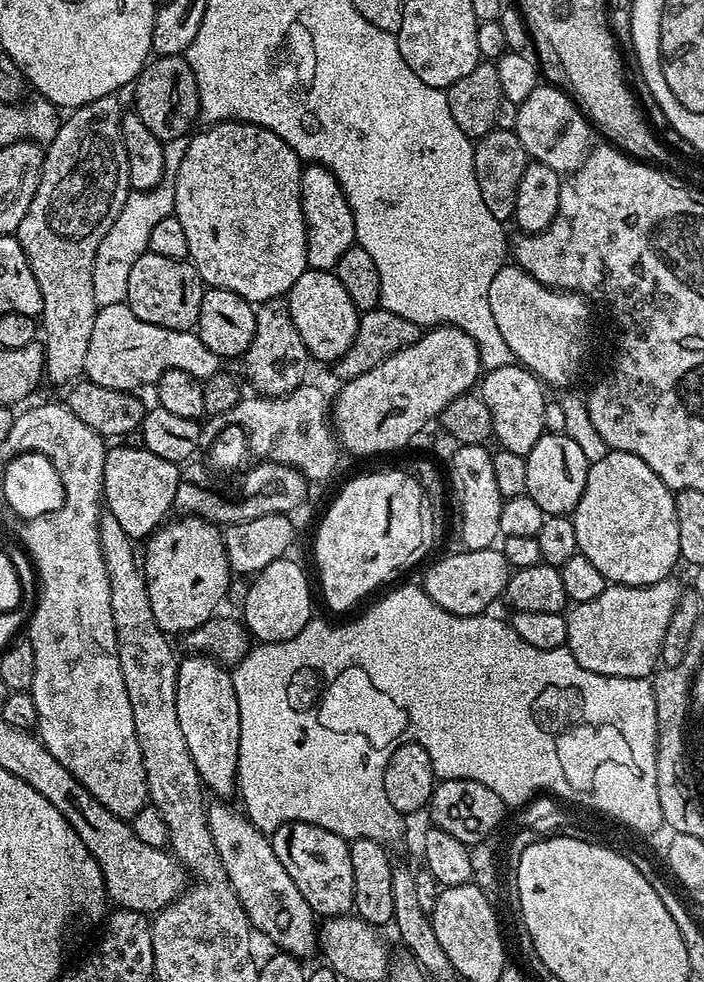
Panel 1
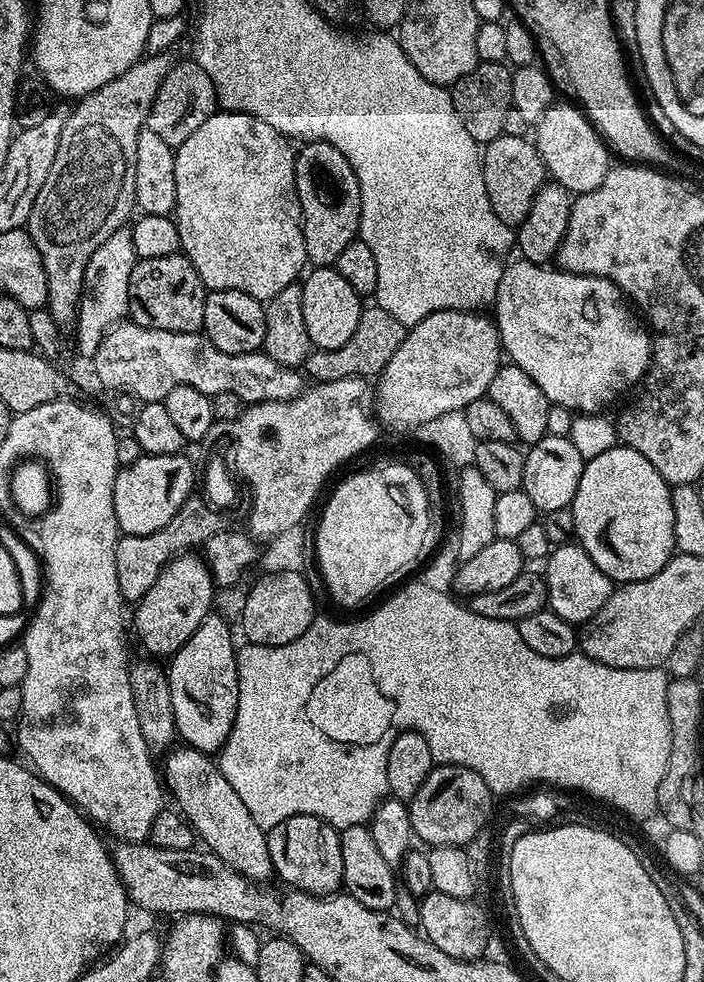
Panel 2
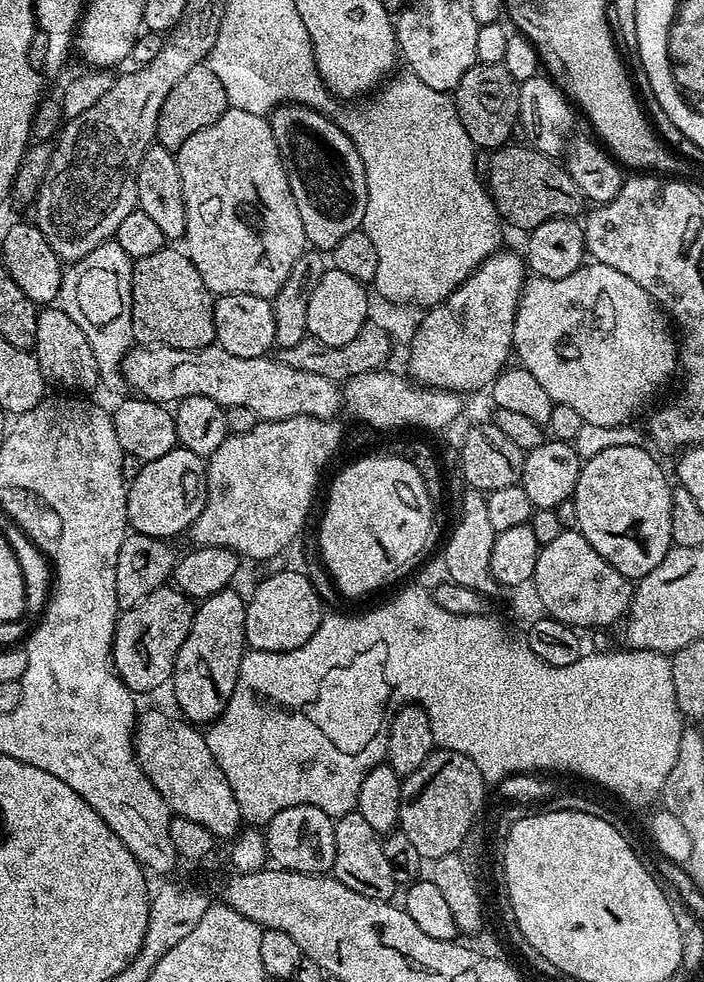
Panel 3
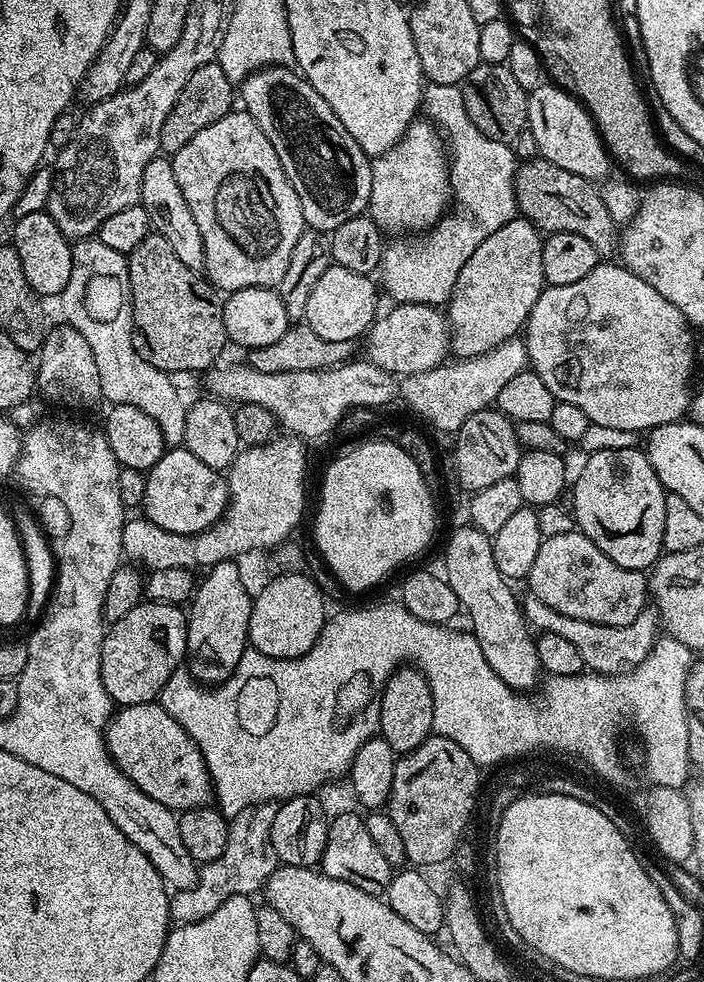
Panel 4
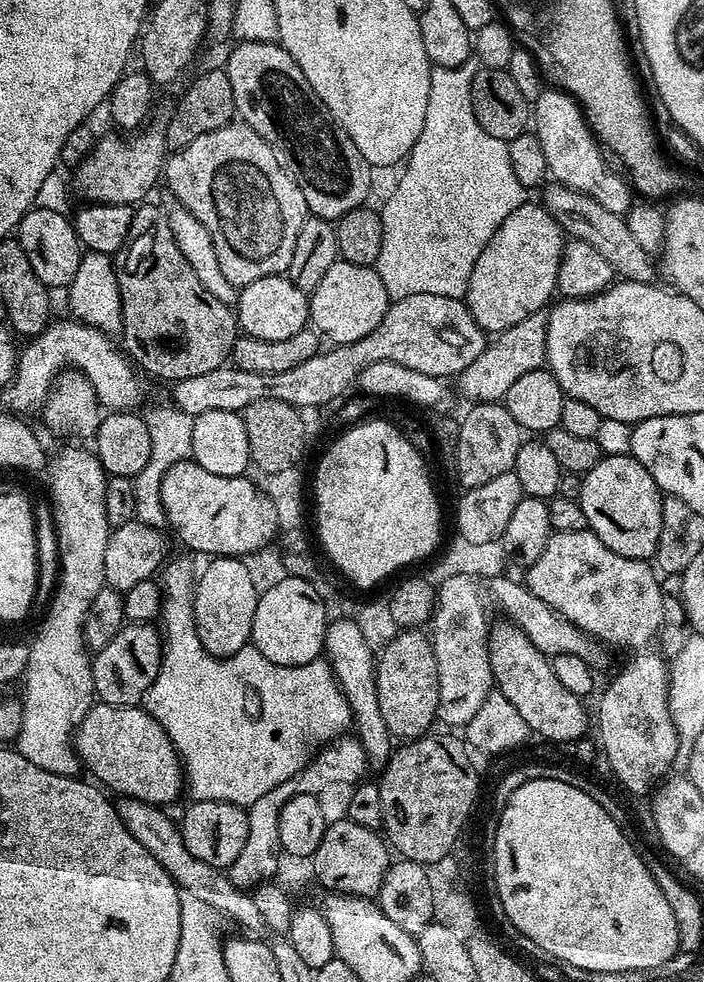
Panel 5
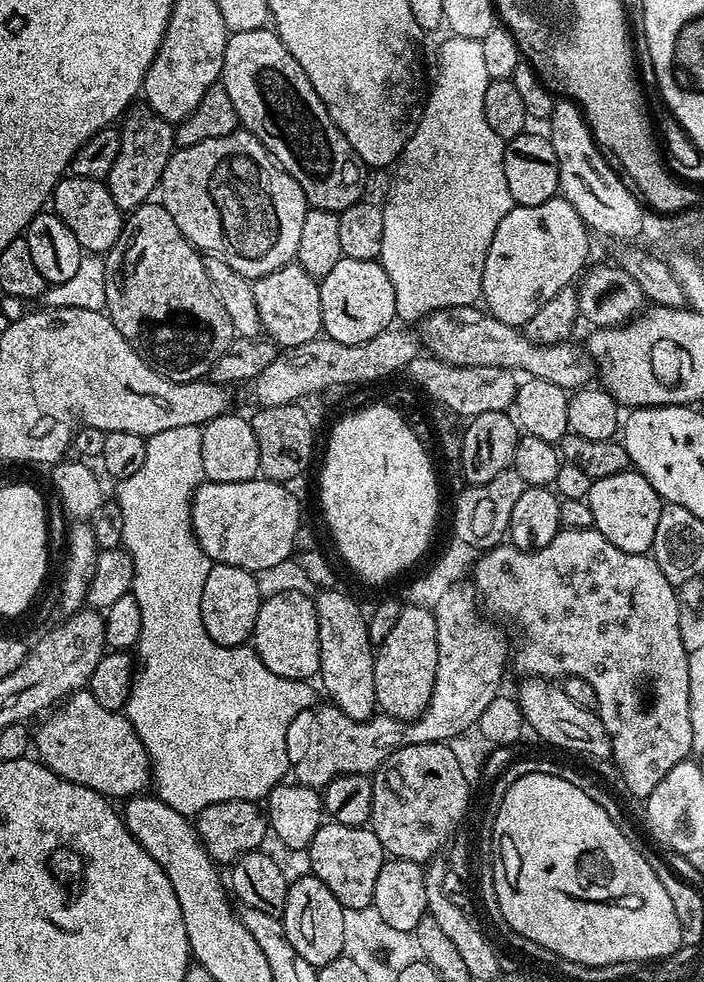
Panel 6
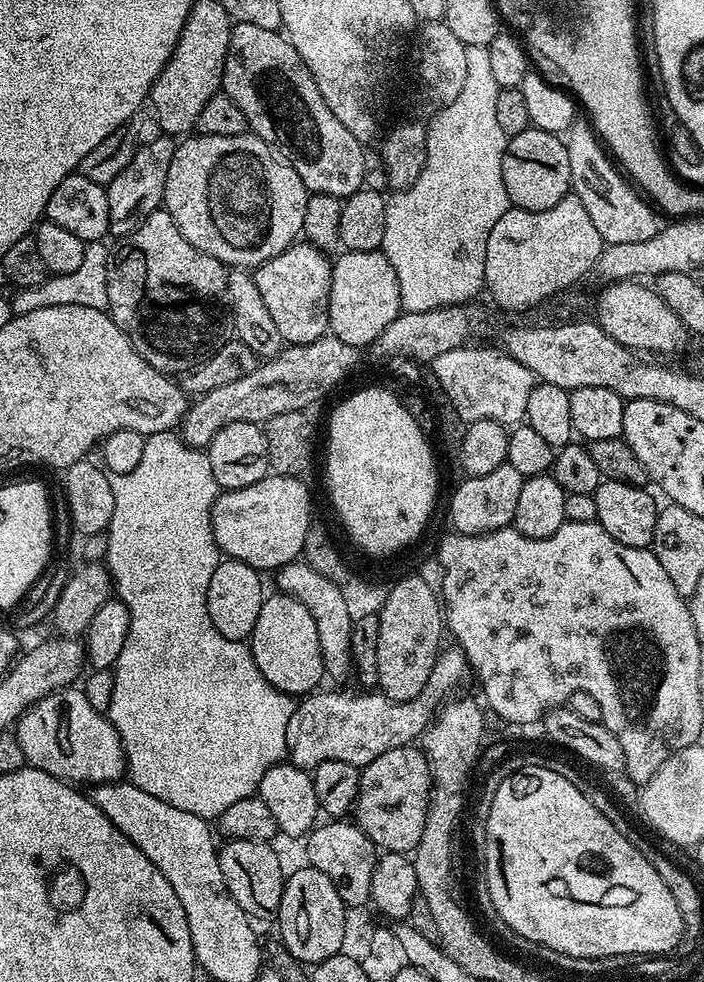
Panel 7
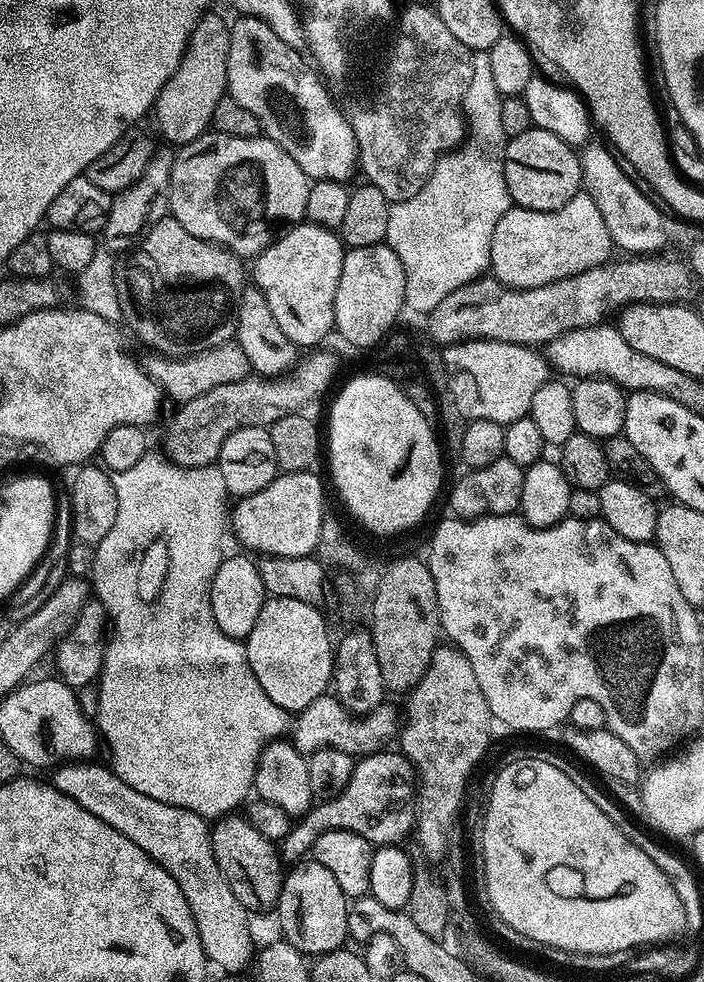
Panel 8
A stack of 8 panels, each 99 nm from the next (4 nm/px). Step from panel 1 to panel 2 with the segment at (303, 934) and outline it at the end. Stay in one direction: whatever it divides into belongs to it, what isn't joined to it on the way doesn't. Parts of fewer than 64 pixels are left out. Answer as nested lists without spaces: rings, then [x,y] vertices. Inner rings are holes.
[[[187,746],[173,747],[167,756],[164,768],[162,764],[163,783],[171,799],[172,796],[176,799],[175,807],[180,815],[191,824],[202,844],[204,840],[203,847],[222,858],[226,866],[238,870],[238,874],[257,882],[267,881],[273,870],[265,829],[250,818],[250,810],[246,810],[242,798],[234,794],[234,786],[226,782],[219,763],[209,753]]]

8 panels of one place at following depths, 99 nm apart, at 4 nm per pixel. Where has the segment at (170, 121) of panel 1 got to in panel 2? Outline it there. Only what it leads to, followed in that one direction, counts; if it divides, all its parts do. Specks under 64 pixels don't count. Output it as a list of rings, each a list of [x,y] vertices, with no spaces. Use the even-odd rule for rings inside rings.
[[[188,58],[181,62],[173,63],[169,72],[164,76],[162,86],[158,86],[158,94],[150,106],[147,127],[162,138],[162,142],[170,145],[181,144],[210,118],[213,112],[217,111],[216,91],[214,82],[210,82],[210,74],[202,70],[202,66],[197,64],[195,59]]]

